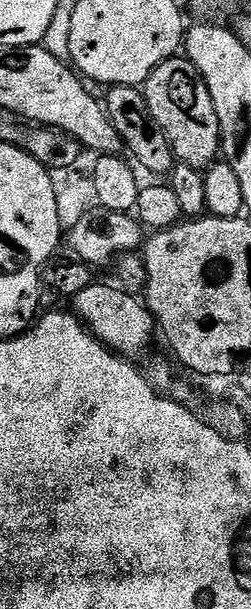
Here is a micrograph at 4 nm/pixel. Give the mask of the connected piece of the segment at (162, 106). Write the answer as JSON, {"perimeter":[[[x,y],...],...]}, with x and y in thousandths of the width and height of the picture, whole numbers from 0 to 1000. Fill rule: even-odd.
{"perimeter":[[[693,92],[633,105],[578,135],[570,153],[586,177],[665,223],[705,266],[813,282],[869,264],[880,253],[873,190],[809,125],[749,95]]]}

